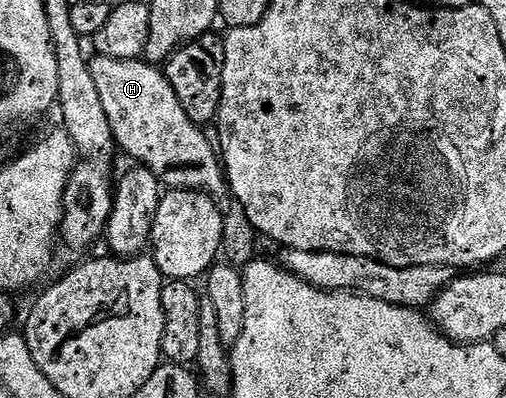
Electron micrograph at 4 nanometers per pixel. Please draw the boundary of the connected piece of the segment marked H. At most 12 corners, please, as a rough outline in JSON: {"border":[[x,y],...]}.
{"border":[[89,59],[114,140],[163,187],[215,192],[224,166],[145,60]]}

